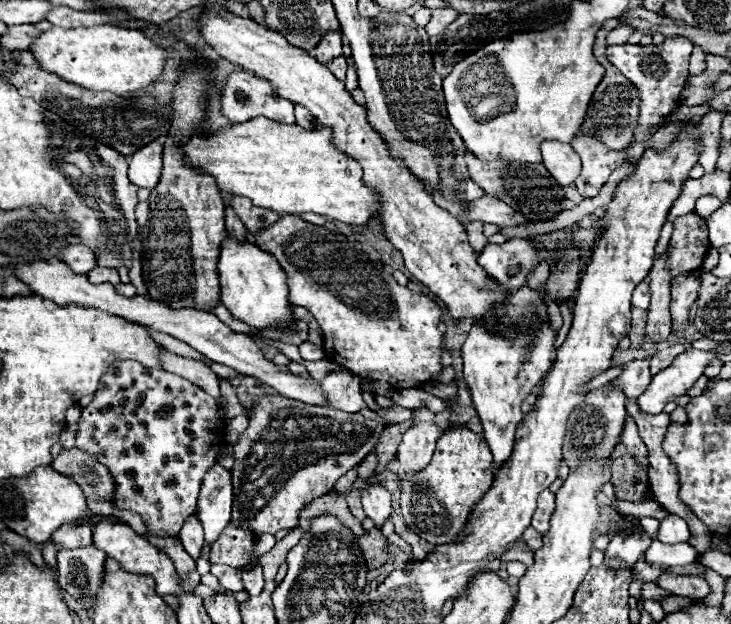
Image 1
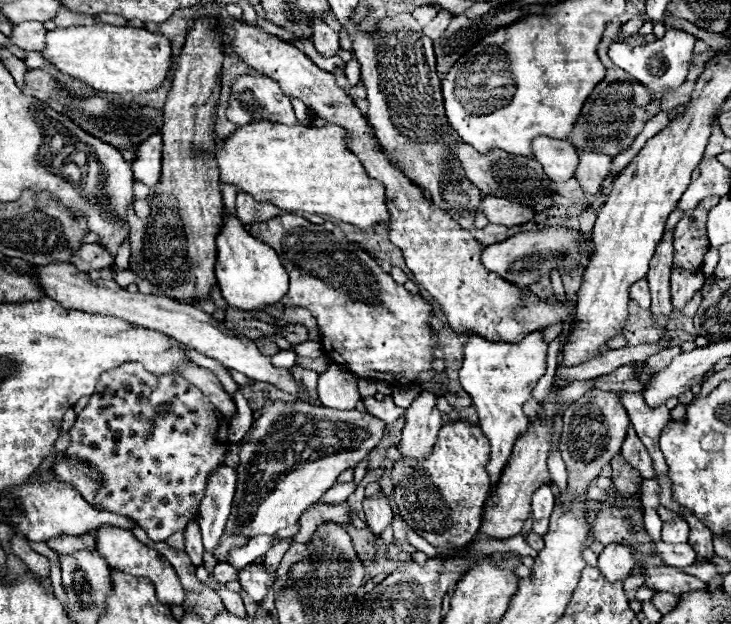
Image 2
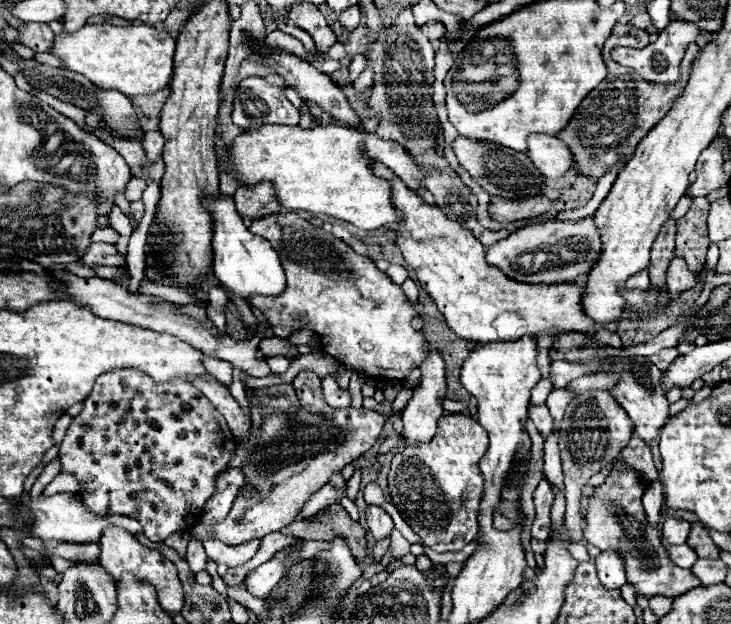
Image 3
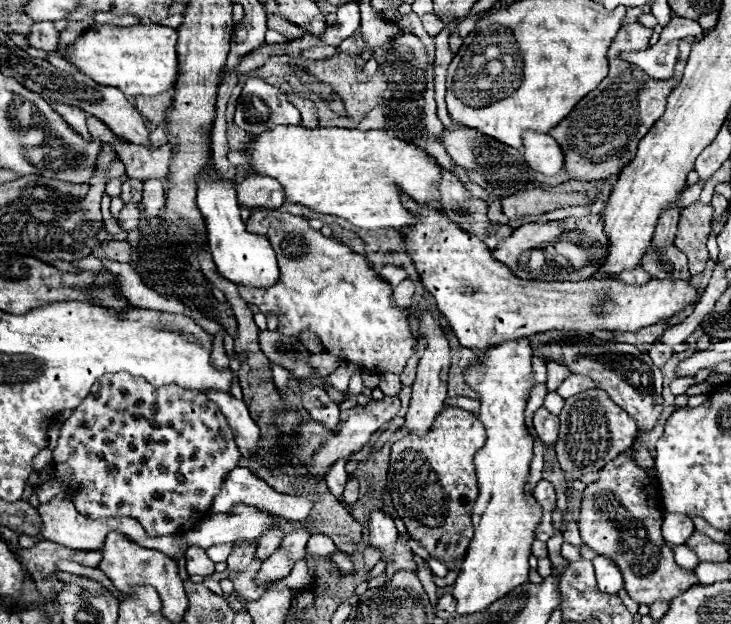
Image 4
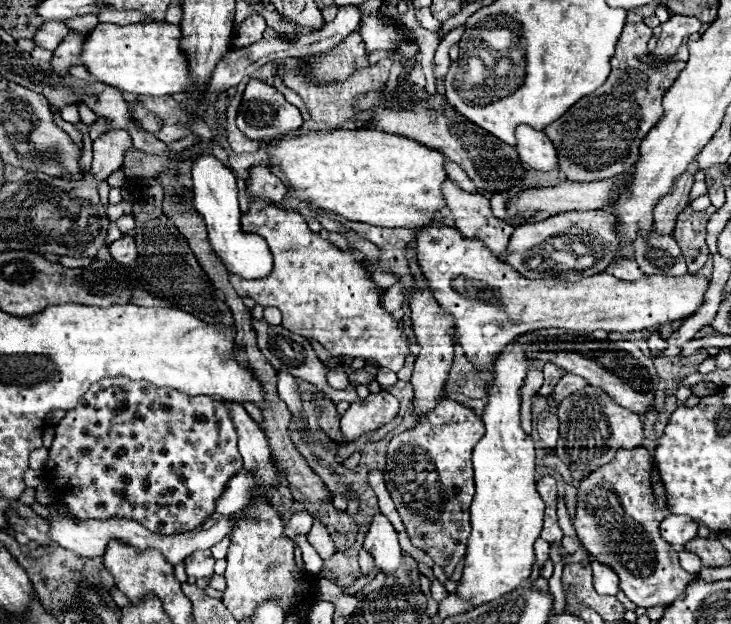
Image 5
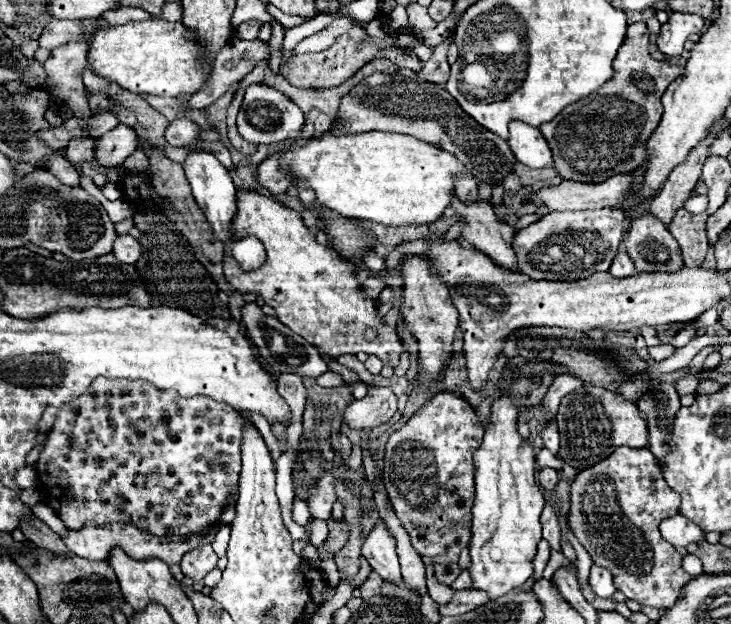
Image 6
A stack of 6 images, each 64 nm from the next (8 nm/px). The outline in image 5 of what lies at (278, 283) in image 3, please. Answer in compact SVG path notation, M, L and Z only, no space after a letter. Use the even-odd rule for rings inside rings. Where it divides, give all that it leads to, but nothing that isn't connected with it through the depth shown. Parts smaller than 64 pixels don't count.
M198 156L192 162L192 192L194 192L194 206L204 216L208 226L208 238L216 254L222 258L224 266L250 280L250 278L264 278L272 270L272 254L258 234L244 234L240 228L240 208L238 208L238 188L236 176L230 168L220 164L214 156Z

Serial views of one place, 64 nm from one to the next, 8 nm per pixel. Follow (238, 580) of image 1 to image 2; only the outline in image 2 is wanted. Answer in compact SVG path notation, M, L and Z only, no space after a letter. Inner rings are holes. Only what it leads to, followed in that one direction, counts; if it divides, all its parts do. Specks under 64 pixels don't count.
M218 562L216 564L216 568L214 568L214 576L216 576L216 580L220 580L222 584L226 584L228 580L232 580L232 578L236 578L236 568L232 568L230 564L226 564L226 562Z

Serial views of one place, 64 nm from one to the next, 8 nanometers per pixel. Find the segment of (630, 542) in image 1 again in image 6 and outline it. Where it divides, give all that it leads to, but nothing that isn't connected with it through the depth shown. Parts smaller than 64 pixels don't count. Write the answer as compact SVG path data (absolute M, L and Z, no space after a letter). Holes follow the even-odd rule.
M592 566L590 570L590 588L600 598L610 598L616 592L616 588L612 586L612 574L608 574L608 570L600 566Z

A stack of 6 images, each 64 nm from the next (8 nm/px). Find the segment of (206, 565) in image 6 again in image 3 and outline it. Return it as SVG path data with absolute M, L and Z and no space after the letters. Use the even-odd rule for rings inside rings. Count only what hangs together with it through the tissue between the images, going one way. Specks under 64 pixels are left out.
M192 538L192 540L188 542L186 562L188 562L188 566L190 566L190 570L192 570L194 574L206 570L208 558L206 558L206 554L204 554L204 548L202 548L202 542L200 542L200 540L194 540L194 538Z

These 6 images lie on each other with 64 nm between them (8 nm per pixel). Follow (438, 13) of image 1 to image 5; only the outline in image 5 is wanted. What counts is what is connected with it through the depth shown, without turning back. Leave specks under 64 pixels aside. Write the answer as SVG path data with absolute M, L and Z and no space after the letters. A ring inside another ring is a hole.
M429 8L415 9L415 16L420 25L429 31L437 32L442 27L443 23L432 16Z

